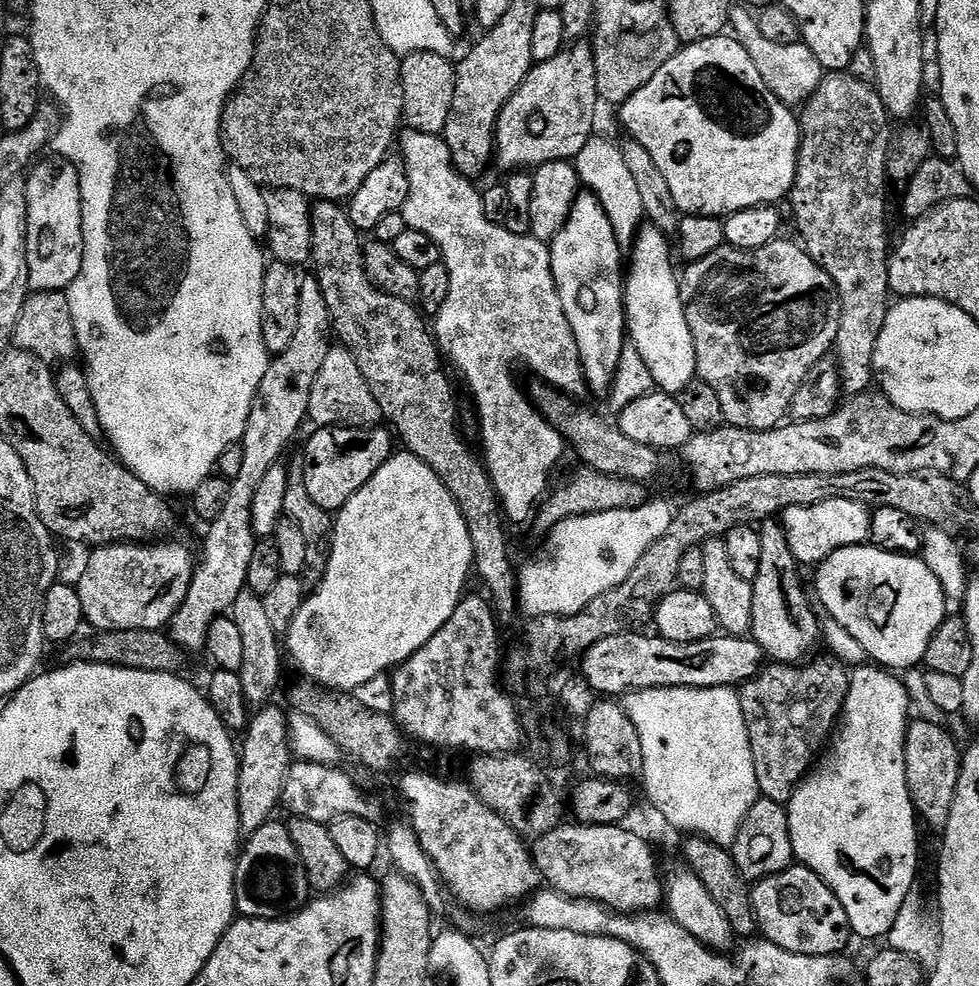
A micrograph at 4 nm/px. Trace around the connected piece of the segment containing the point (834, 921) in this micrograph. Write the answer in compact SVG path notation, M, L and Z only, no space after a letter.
M787 868L765 880L755 881L751 890L759 931L763 939L774 946L790 950L790 954L838 956L848 943L853 943L850 918L846 918L842 902L838 902L834 890L830 890L830 886L808 868Z

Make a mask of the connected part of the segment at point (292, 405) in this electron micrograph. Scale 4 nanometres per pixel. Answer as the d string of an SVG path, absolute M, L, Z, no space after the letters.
M305 275L301 279L298 294L298 330L294 333L294 342L290 342L290 346L286 346L286 350L279 352L269 363L266 378L262 378L262 386L258 386L242 441L242 471L238 478L231 481L230 499L222 514L218 514L218 518L207 525L204 553L198 556L190 590L186 590L186 598L170 625L172 641L185 653L205 651L206 634L210 626L218 617L231 610L235 600L246 589L250 558L254 558L258 543L252 525L254 490L258 490L270 466L281 463L280 455L287 450L296 431L306 424L314 378L318 378L318 370L322 370L322 362L326 362L326 354L330 354L332 347L334 333L330 310L326 310L326 298L322 298L322 290L315 275Z

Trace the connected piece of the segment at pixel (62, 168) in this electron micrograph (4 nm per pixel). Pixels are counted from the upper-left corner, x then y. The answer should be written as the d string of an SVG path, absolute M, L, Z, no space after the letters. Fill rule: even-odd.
M41 159L26 176L26 266L28 286L33 293L67 290L74 278L78 278L84 257L82 194L78 170L69 160L51 159Z

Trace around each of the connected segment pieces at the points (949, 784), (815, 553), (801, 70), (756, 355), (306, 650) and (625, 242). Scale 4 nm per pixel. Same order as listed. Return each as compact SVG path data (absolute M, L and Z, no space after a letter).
M915 719L909 723L906 738L907 785L910 787L911 800L915 804L917 817L923 823L925 820L936 832L943 831L946 822L949 820L950 808L954 802L954 792L957 789L962 759L960 745L958 746L955 738L947 730L947 727Z
M831 499L815 506L788 507L780 521L797 563L819 565L836 550L864 544L871 537L871 511L864 504L845 499Z
M740 4L735 5L729 16L729 27L739 44L750 54L754 66L766 81L767 88L789 106L800 106L807 103L814 90L818 88L826 75L826 70L814 56L814 52L804 43L778 44L766 38L760 30L757 17L754 17Z
M787 238L770 242L770 246L758 250L723 246L685 268L680 290L697 350L697 377L721 402L722 414L731 427L759 432L777 427L789 415L792 400L812 367L825 359L836 343L840 299L830 274L826 274L799 243L791 244Z
M393 454L376 471L374 478L370 478L370 482L366 482L366 486L362 486L362 490L358 490L358 494L354 494L350 498L350 502L346 502L346 506L341 508L335 517L330 537L328 565L320 584L305 599L304 605L298 610L294 622L287 630L287 655L292 655L293 662L300 667L300 672L304 675L301 677L307 678L311 683L341 694L355 693L361 686L368 684L374 678L399 668L415 652L422 650L422 646L426 646L426 642L430 642L430 638L434 638L434 634L438 634L438 630L442 630L442 626L446 626L450 614L454 614L454 610L465 595L464 587L468 584L468 575L471 577L473 572L474 561L470 546L470 530L466 530L466 518L462 518L462 510L458 510L458 502L454 502L450 490L446 490L446 486L442 486L438 474L434 474L434 470L430 470L430 466L426 466L426 462L422 462L416 456Z
M593 138L590 142L586 142L586 146L582 146L574 163L581 185L587 191L594 193L598 202L602 202L602 210L606 210L606 218L610 218L610 226L614 226L614 234L618 238L621 249L631 249L646 217L642 197L640 197L638 186L634 183L634 177L630 175L630 170L626 166L626 158L621 145Z

